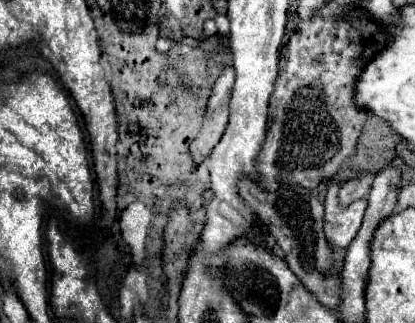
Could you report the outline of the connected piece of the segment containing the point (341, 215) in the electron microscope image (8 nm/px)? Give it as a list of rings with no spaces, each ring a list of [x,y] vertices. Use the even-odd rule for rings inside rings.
[[[334,185],[326,199],[326,213],[324,213],[324,235],[330,247],[346,251],[352,243],[354,235],[360,229],[362,215],[366,211],[366,201],[354,201],[352,205],[344,207],[338,201],[338,187]]]

